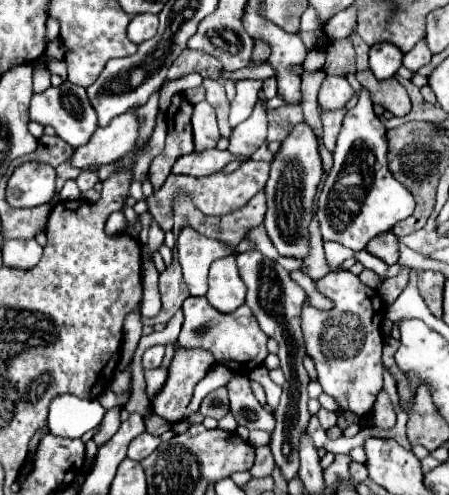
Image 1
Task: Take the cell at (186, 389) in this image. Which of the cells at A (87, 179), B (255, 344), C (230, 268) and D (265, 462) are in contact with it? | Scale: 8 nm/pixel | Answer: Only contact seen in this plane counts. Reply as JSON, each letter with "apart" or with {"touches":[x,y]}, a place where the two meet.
{"A":"apart","B":{"touches":[200,349]},"C":"apart","D":"apart"}

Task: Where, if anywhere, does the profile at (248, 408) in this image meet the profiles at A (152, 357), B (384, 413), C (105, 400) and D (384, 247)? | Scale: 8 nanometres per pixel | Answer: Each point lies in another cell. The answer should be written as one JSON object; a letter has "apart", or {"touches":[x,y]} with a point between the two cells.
{"A":"apart","B":"apart","C":"apart","D":"apart"}

